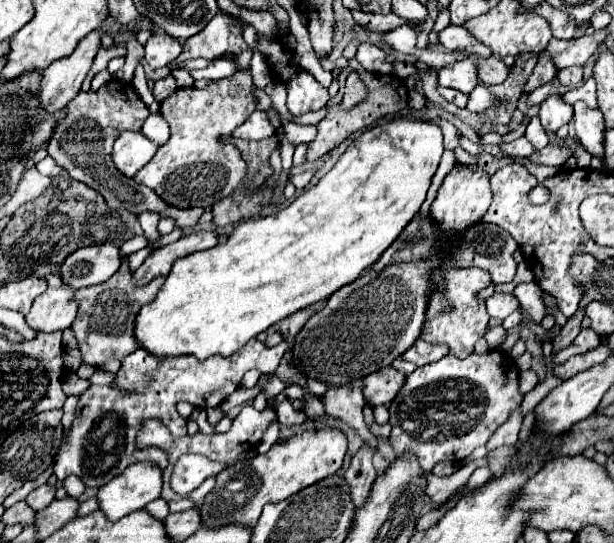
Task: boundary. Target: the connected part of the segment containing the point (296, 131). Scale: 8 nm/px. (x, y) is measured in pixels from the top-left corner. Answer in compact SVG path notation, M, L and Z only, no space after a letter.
M280 117L282 123L284 123L284 129L288 131L288 139L292 145L298 145L298 143L310 143L310 139L316 137L316 129L312 125L300 125L296 123L290 123L286 121L284 117Z

